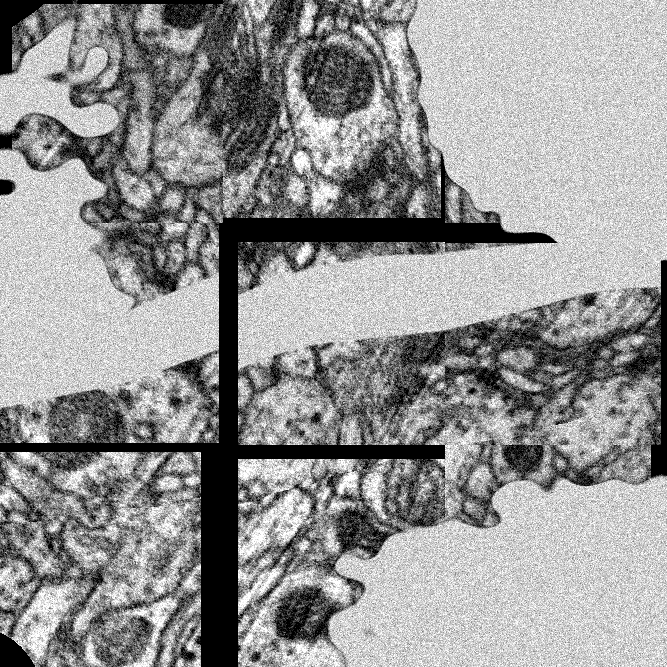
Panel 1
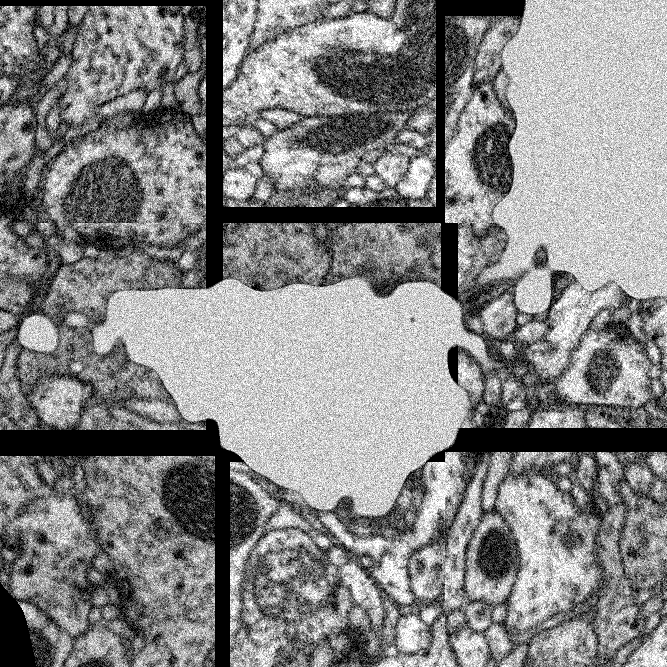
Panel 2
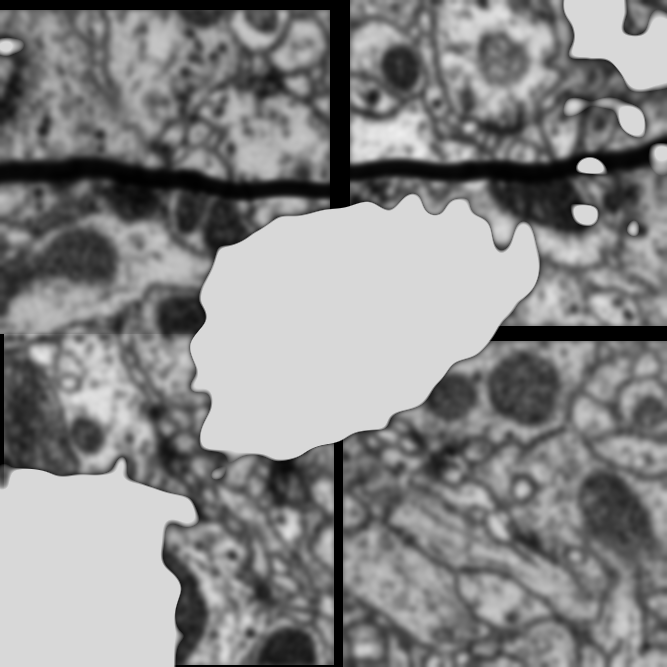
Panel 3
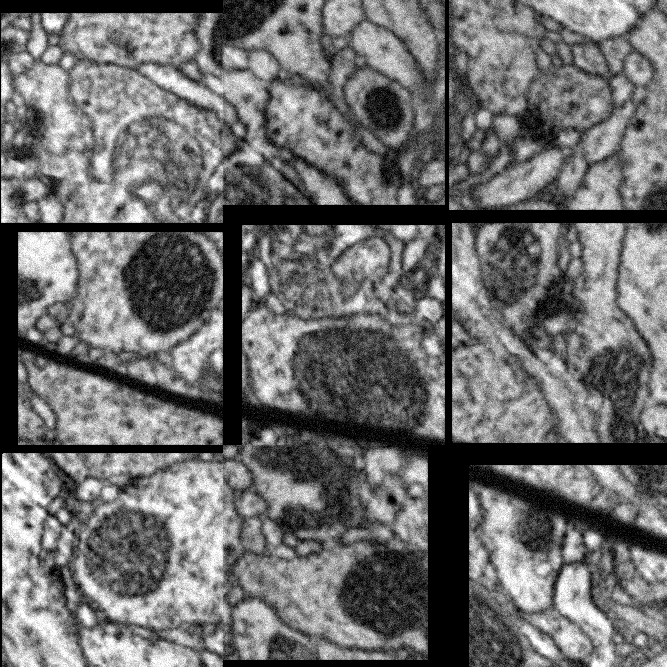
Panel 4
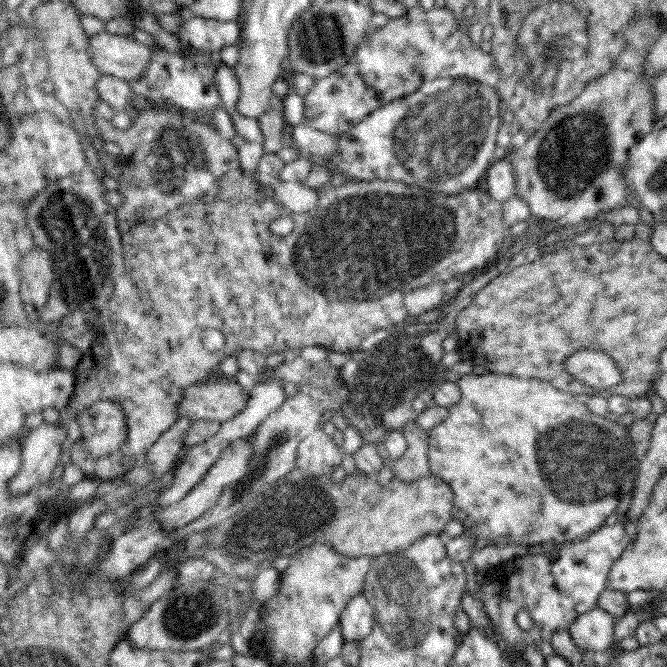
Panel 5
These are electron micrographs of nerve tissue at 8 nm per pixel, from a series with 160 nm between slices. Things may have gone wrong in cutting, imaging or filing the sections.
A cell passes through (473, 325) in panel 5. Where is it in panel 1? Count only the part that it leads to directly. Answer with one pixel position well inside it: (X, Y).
(122, 554)

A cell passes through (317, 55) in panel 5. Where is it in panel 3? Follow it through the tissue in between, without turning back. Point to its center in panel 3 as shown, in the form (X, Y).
(379, 50)

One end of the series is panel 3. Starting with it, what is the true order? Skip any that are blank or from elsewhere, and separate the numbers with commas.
3, 1, 2, 4, 5

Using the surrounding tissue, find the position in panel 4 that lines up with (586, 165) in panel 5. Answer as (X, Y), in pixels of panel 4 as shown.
(166, 296)

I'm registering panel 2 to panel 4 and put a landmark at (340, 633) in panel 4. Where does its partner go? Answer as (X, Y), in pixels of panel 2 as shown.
(298, 33)

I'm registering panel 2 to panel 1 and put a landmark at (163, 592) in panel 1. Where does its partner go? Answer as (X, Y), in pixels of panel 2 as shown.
(112, 382)

